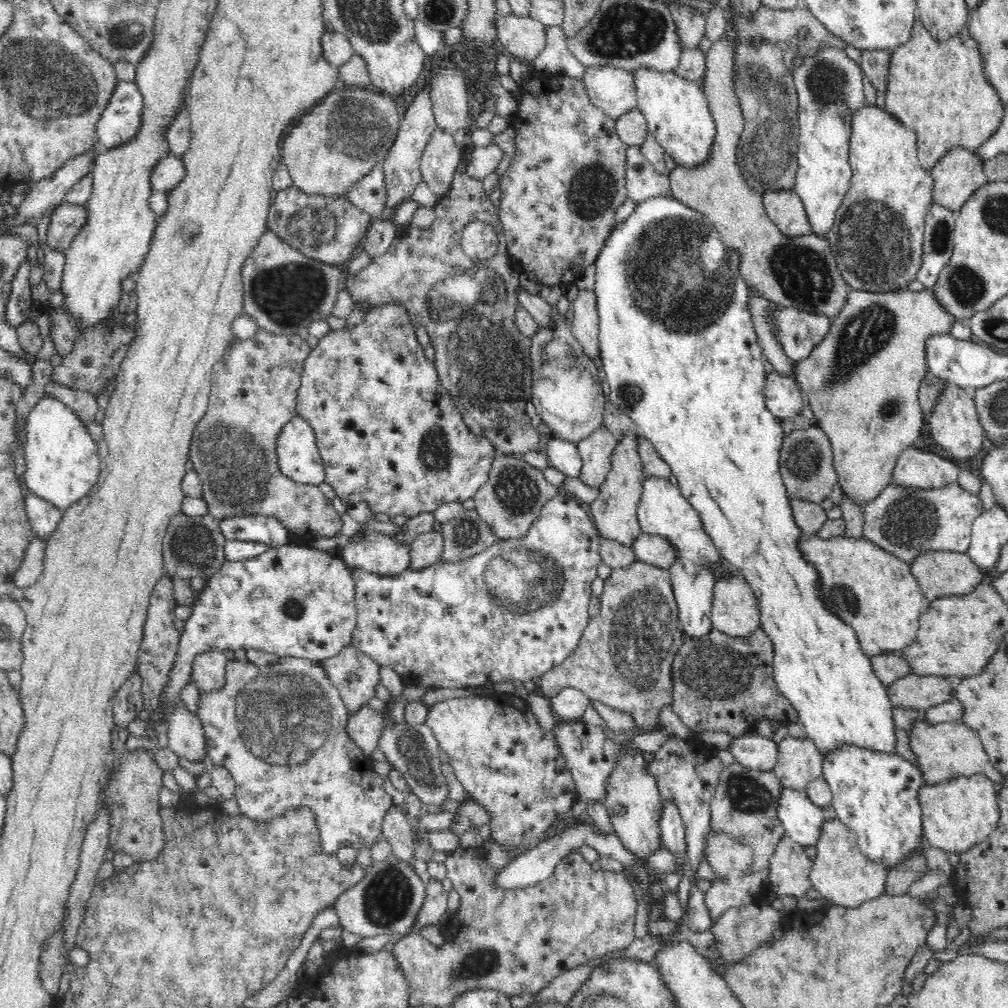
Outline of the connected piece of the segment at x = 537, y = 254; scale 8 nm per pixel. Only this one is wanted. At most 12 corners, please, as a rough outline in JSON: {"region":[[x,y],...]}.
{"region":[[578,77],[519,87],[497,210],[545,286],[597,260],[629,198]]}

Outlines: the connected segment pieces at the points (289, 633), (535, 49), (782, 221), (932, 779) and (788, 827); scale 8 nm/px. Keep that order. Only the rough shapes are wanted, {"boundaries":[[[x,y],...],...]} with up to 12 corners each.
{"boundaries":[[[305,545],[226,559],[166,699],[206,652],[318,662],[350,645],[351,568]],[[511,13],[497,17],[500,47],[533,62],[545,25]],[[793,191],[763,195],[767,217],[788,236],[814,234]],[[960,721],[910,722],[907,741],[923,786],[987,774],[976,730]],[[786,789],[778,806],[786,836],[816,846],[825,823],[805,791]]]}

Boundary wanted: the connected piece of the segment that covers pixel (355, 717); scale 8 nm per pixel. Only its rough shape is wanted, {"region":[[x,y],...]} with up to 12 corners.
{"region":[[368,703],[349,711],[347,735],[364,755],[376,748],[381,716]]}

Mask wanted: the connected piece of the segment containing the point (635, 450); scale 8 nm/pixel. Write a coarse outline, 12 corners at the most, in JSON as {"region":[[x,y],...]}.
{"region":[[630,426],[587,507],[600,536],[640,534],[635,508],[645,482],[639,435]]}

